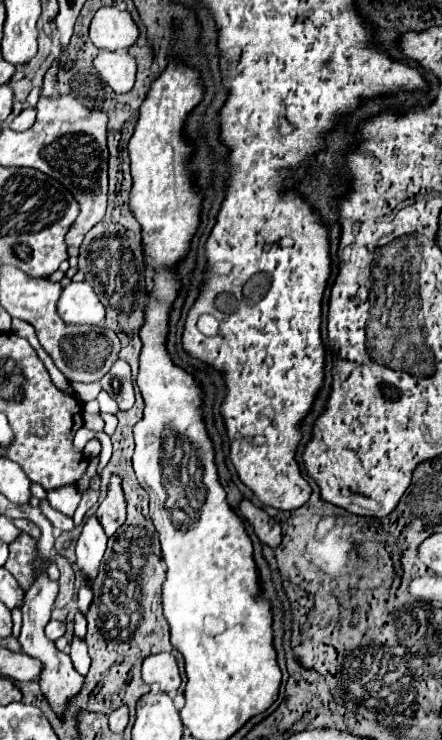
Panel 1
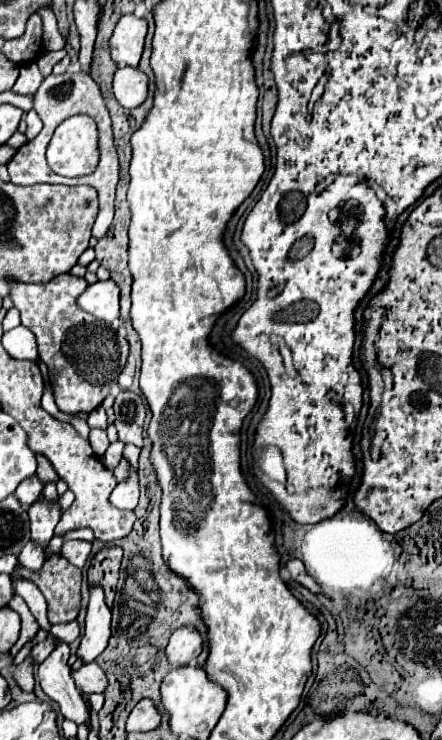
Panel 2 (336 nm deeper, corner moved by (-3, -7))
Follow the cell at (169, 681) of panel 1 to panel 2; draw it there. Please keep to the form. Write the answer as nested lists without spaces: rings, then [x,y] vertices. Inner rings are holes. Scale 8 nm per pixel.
[[[181,627],[181,629],[177,629],[171,635],[169,645],[165,649],[169,665],[173,669],[175,667],[191,665],[197,659],[197,655],[201,653],[201,645],[203,645],[203,639],[201,639],[201,635],[193,627]]]

